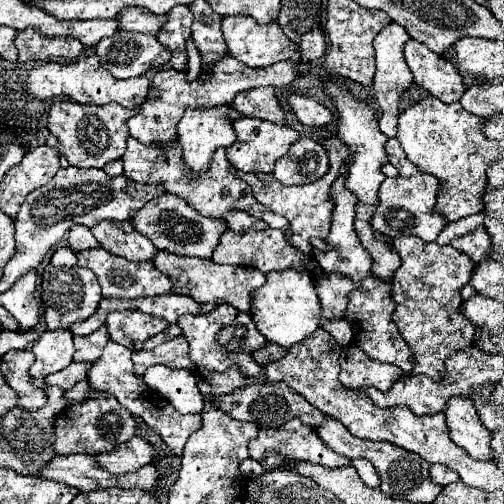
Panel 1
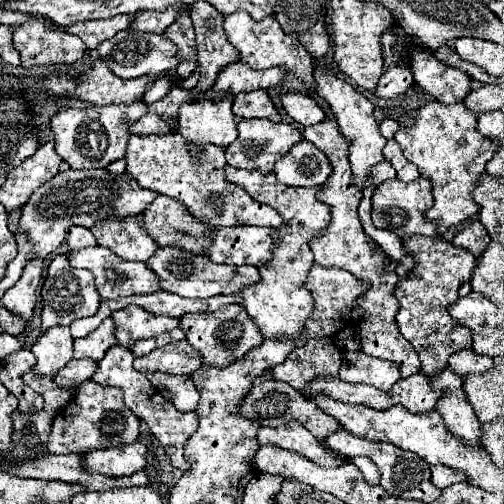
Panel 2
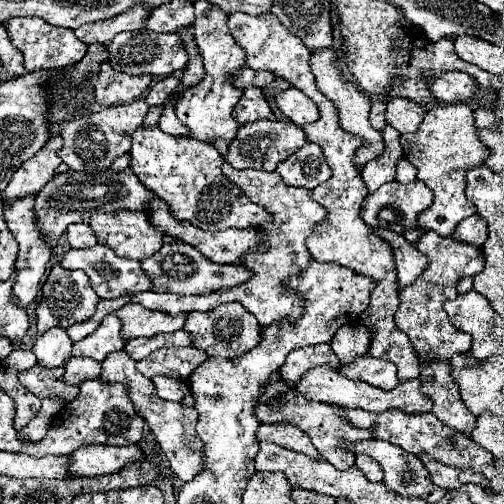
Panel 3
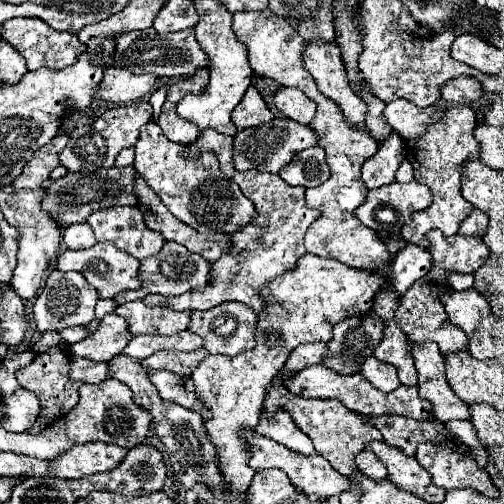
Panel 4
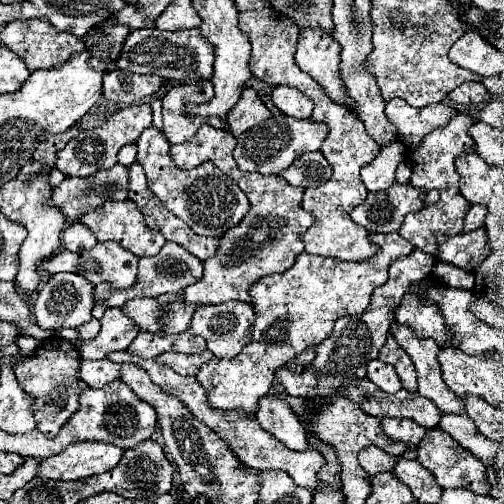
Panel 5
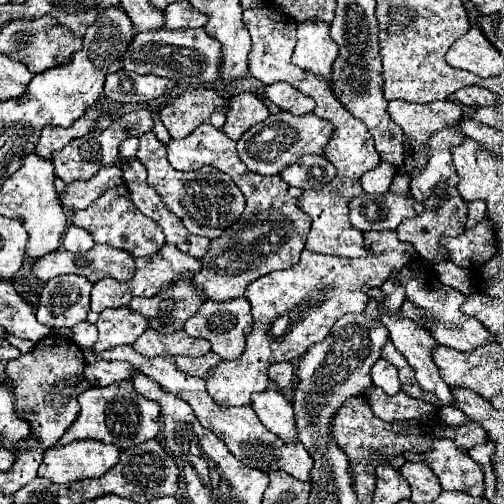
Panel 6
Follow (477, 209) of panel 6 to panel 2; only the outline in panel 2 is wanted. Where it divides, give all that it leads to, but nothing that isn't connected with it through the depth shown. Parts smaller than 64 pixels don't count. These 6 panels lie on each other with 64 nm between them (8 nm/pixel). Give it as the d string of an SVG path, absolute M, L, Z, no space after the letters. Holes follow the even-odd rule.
M470 218L466 226L452 238L452 244L472 250L474 256L480 256L488 246L488 242L490 242L490 236L478 218Z

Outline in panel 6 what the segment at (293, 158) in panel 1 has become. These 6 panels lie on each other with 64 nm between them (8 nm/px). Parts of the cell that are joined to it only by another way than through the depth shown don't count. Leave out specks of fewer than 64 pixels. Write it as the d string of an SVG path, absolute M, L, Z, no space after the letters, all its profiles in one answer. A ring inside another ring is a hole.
M302 156L292 166L286 166L280 176L290 186L302 190L320 190L336 176L336 168L324 156Z

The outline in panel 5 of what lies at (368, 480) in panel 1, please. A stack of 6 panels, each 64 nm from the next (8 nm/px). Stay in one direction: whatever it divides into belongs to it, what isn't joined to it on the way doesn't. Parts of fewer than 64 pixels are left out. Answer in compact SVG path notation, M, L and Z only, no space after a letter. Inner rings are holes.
M368 446L360 452L358 456L358 462L360 466L370 474L374 476L376 472L384 472L384 470L392 470L394 464L396 464L398 456L390 456L390 454L384 454L380 448L376 446Z

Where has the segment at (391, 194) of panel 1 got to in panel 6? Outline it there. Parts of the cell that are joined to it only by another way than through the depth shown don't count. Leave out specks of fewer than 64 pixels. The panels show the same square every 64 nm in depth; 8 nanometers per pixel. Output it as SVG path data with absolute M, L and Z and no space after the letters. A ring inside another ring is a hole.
M386 192L384 196L360 194L348 200L348 216L354 228L366 230L396 230L402 220L416 216L412 198Z

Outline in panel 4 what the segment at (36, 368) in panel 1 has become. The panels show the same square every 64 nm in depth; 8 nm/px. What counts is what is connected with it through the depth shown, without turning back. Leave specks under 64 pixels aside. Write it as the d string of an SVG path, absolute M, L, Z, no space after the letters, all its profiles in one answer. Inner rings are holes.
M44 332L42 336L40 336L40 340L34 344L34 352L46 352L48 348L52 348L52 346L60 346L60 348L66 348L66 342L60 338L60 334L58 332Z

